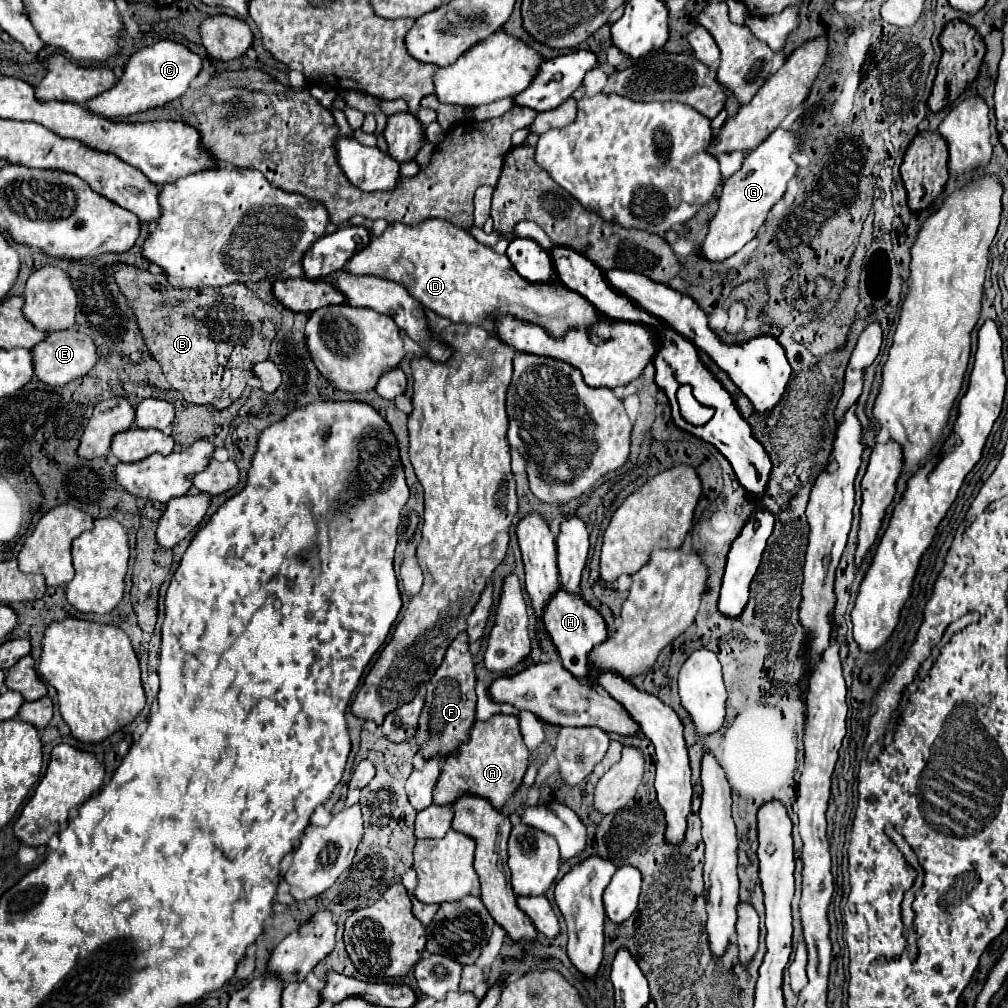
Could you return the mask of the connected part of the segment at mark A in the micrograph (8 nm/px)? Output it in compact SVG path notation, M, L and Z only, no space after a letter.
M496 713L488 721L476 721L470 729L470 739L464 741L456 753L444 759L444 767L434 789L434 801L438 805L450 805L462 793L472 793L490 799L496 809L502 809L520 787L528 761L530 749L522 741L520 721L516 715Z

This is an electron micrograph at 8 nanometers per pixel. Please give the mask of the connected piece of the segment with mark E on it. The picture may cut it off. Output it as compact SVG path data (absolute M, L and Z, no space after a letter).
M66 329L66 331L54 331L48 333L48 337L44 341L40 341L40 345L34 345L30 349L32 353L32 365L34 365L34 375L46 383L46 385L66 385L78 377L84 377L96 363L96 347L92 343L90 337L86 337L84 333L78 333L74 329Z

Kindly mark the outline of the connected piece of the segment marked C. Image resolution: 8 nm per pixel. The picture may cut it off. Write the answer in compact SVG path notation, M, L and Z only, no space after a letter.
M160 39L154 45L138 49L128 65L116 87L100 93L96 99L88 103L88 109L96 115L114 119L114 117L126 117L138 111L146 111L152 107L160 107L172 99L182 97L190 83L198 77L202 71L202 57L194 51L190 51L186 45L172 41L172 39Z

